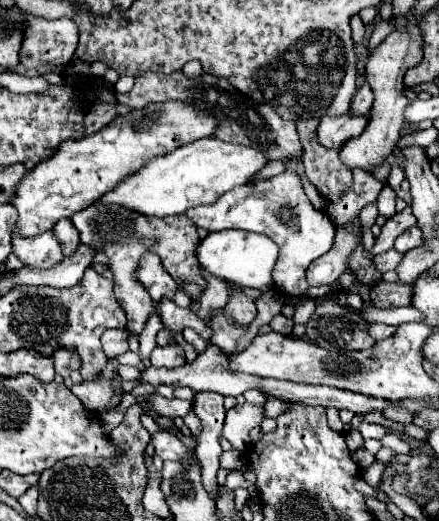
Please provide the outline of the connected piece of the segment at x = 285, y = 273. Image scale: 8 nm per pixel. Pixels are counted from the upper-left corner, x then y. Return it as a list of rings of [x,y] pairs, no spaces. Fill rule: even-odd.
[[[285,170],[269,180],[261,180],[249,186],[239,186],[225,192],[215,204],[201,204],[185,210],[185,216],[193,220],[197,228],[205,228],[209,232],[219,230],[247,230],[265,234],[279,246],[279,258],[273,270],[275,288],[285,296],[305,296],[309,292],[309,284],[305,280],[307,266],[329,252],[333,246],[335,226],[325,212],[319,212],[311,206],[309,198],[303,192],[303,180],[297,170]]]

